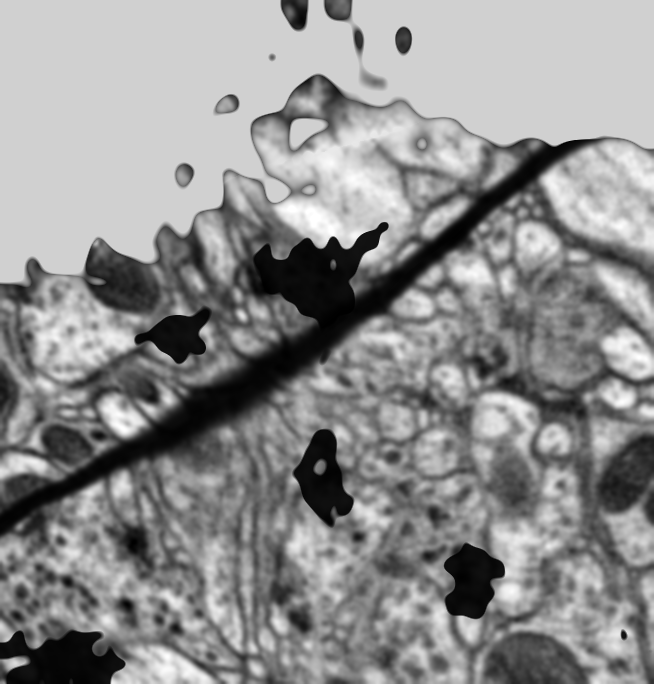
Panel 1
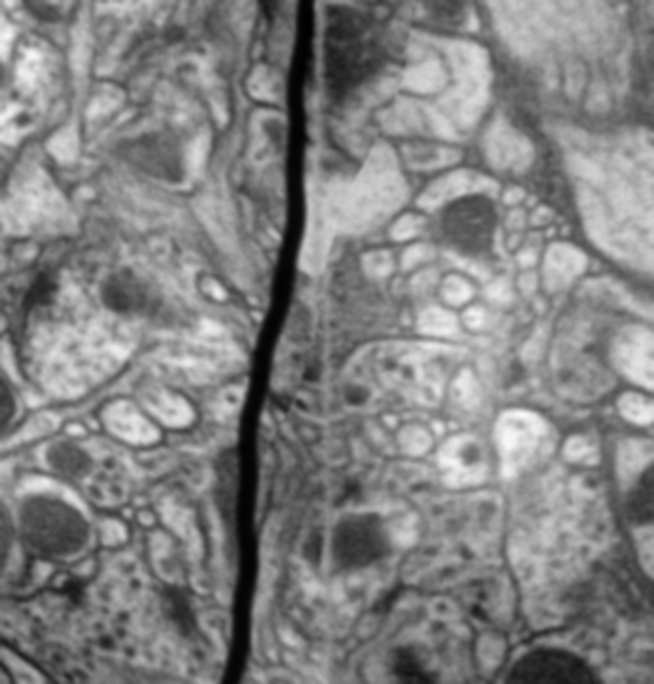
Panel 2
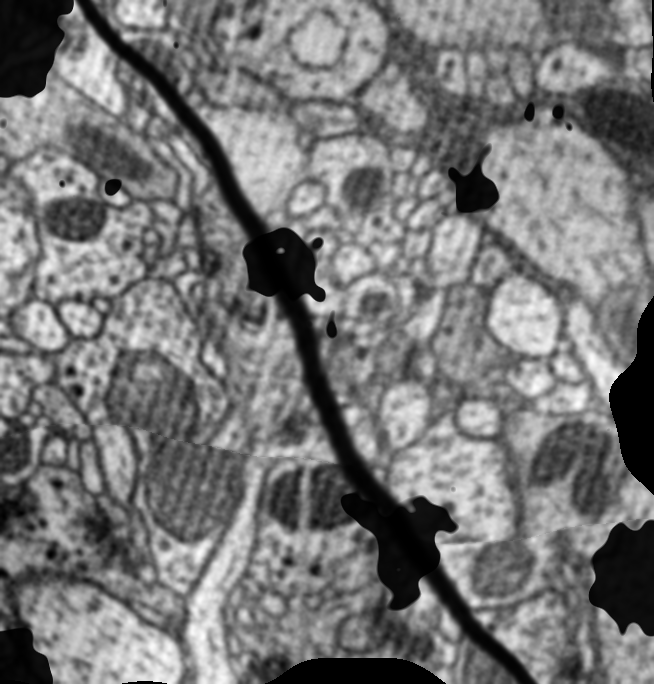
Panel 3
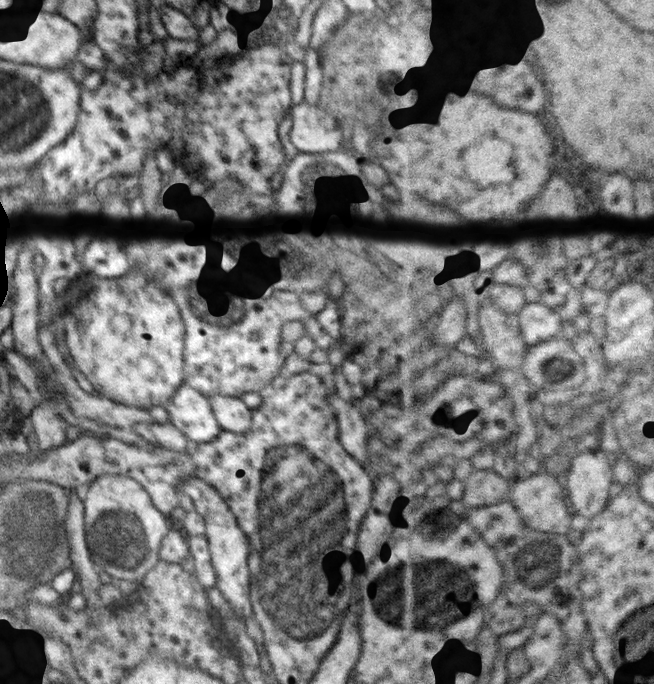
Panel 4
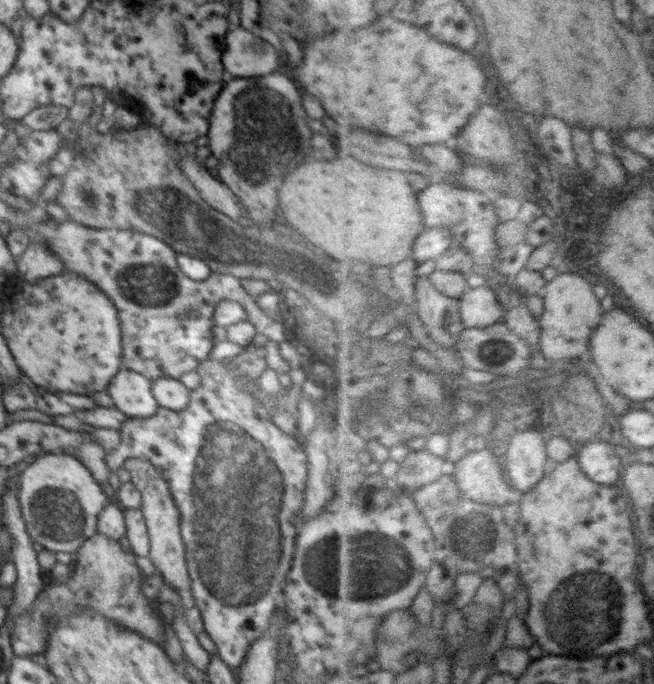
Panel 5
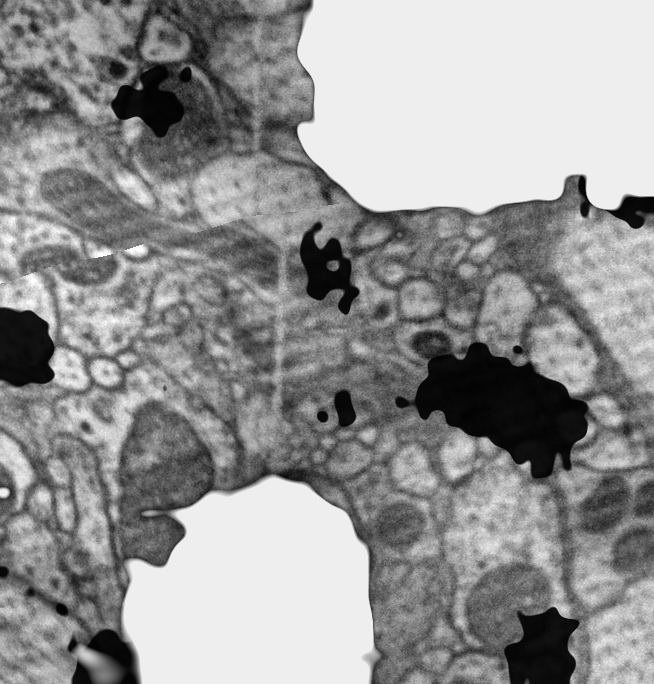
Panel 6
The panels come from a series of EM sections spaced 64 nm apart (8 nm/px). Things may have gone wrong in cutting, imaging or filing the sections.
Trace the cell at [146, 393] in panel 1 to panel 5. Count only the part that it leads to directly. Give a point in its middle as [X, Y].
[170, 393]

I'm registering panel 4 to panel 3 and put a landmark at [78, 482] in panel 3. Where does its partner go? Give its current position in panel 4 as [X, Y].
[195, 578]

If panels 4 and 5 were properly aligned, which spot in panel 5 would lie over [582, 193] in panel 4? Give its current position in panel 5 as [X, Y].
[518, 128]

